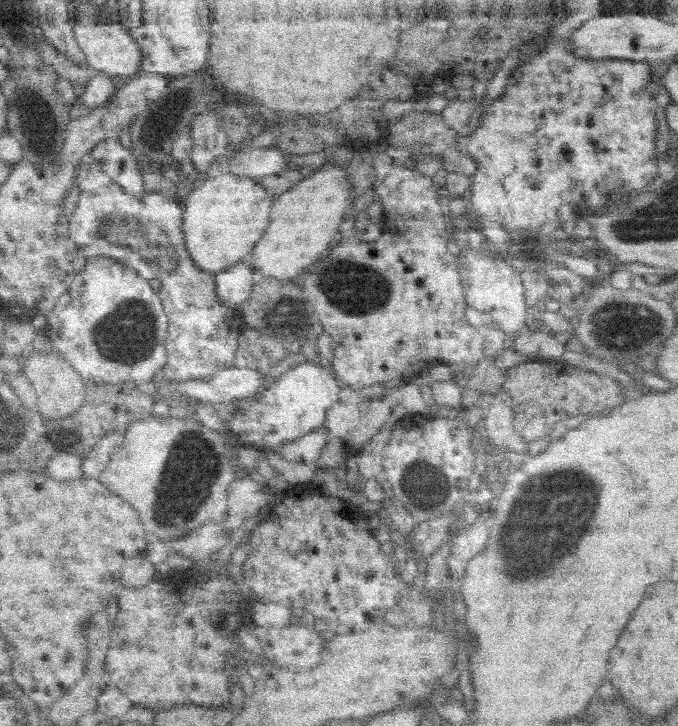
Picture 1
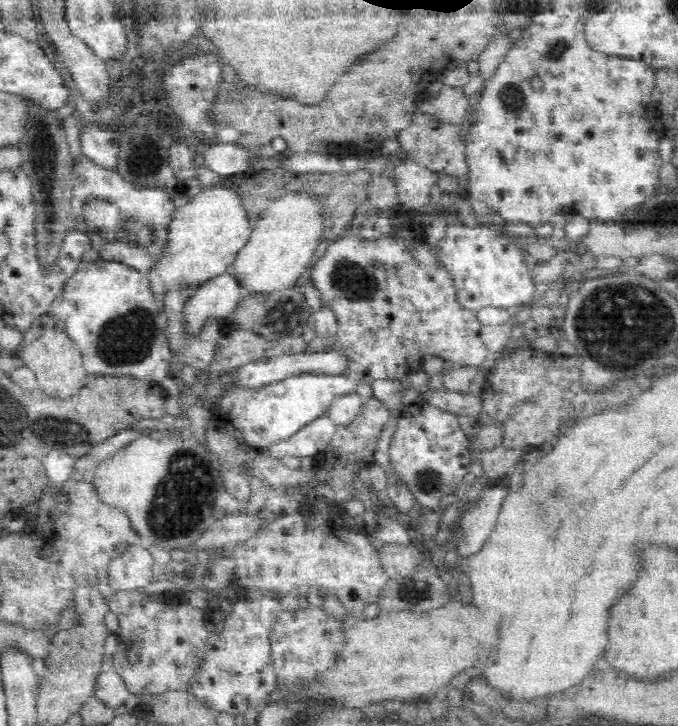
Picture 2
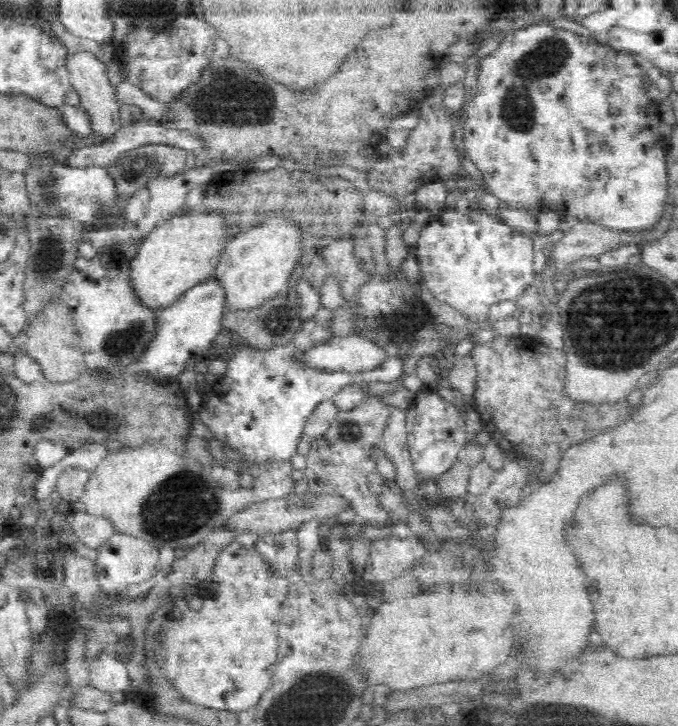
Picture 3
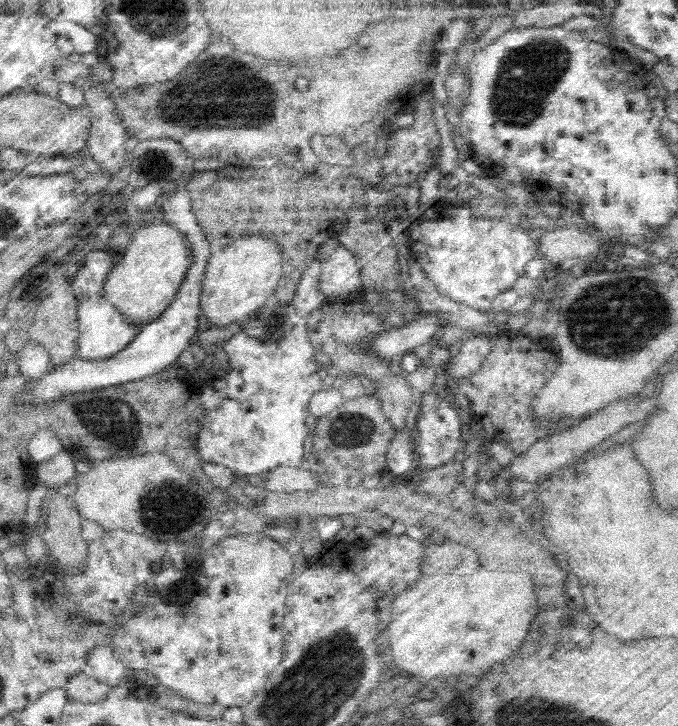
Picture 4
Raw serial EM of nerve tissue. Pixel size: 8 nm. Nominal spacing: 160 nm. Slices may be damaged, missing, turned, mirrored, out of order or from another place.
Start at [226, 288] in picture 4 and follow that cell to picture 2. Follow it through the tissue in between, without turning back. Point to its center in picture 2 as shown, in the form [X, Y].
[281, 244]

